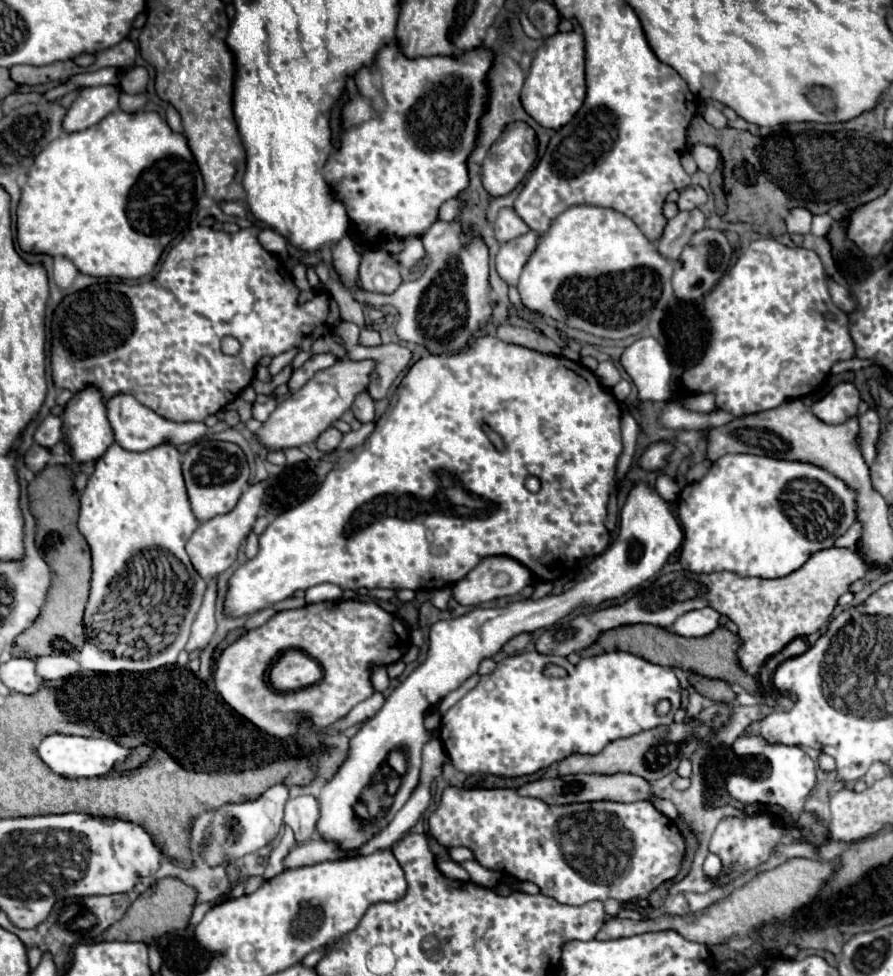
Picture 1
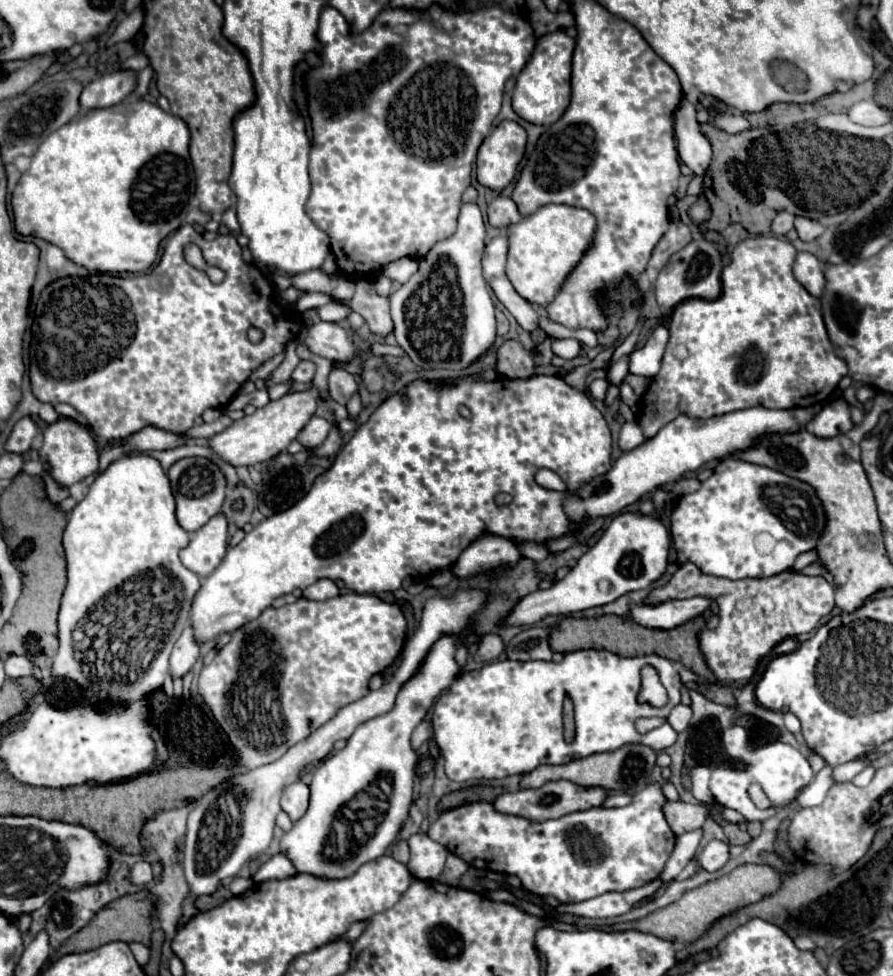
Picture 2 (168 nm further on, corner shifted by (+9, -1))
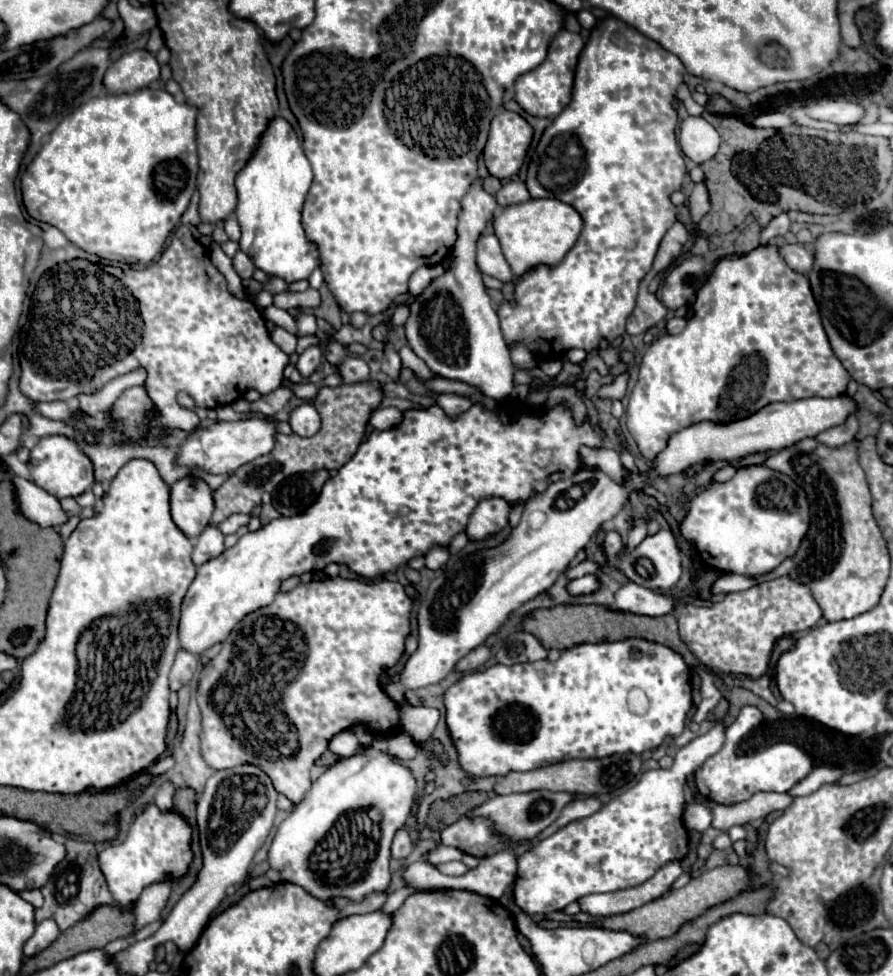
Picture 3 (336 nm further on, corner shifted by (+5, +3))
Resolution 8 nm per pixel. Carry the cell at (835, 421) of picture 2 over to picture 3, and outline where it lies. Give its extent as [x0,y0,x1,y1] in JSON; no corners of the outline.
[816,415,858,447]

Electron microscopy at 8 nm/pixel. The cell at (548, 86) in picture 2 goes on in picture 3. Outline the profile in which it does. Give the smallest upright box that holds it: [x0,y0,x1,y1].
[514,29,584,117]

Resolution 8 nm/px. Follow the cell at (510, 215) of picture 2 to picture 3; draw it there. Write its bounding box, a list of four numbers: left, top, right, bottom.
[496,179,530,207]

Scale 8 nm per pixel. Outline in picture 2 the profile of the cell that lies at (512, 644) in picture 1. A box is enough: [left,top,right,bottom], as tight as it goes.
[474,635,504,663]

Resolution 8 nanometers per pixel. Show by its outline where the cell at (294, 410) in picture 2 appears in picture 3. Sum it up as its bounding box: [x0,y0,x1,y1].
[178,417,278,473]

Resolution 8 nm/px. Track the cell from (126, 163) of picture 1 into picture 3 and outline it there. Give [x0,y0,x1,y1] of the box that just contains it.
[20,89,198,265]

